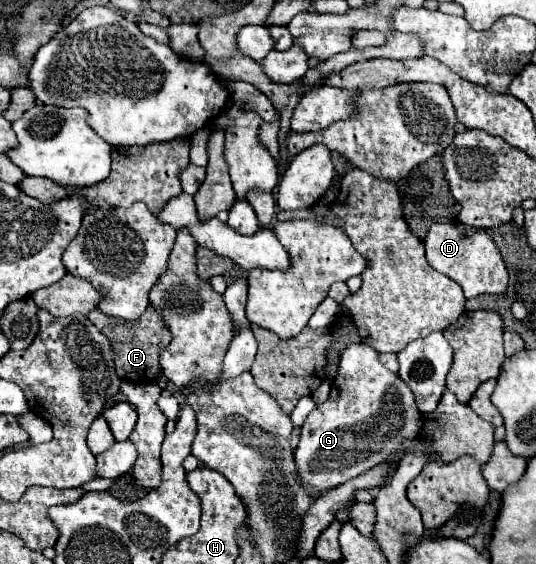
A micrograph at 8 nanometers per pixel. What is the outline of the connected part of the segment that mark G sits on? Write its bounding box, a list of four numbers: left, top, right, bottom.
[294,344,420,498]

